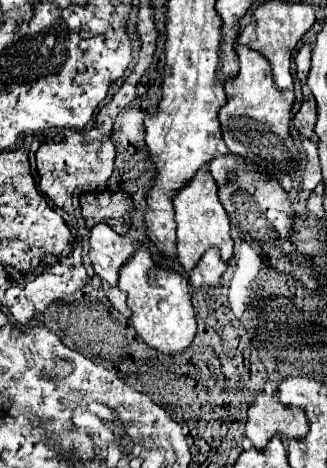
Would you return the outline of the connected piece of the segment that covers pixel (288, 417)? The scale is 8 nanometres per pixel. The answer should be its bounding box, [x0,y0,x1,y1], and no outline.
[246,393,308,449]

